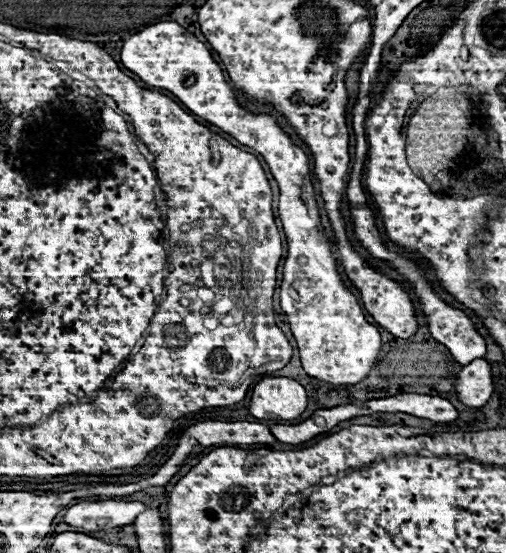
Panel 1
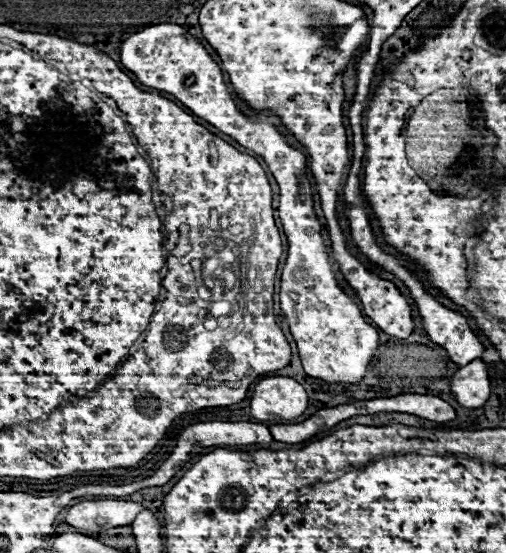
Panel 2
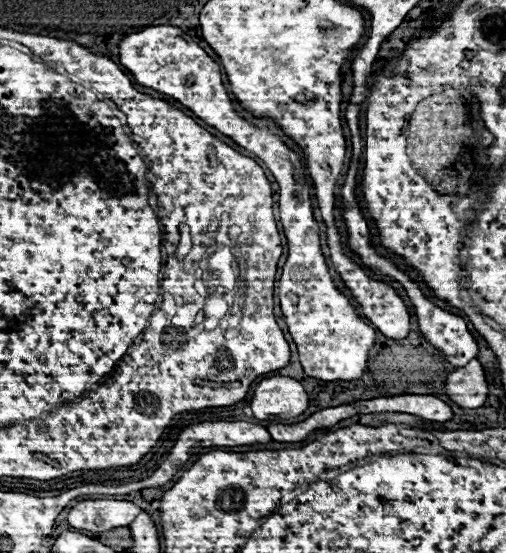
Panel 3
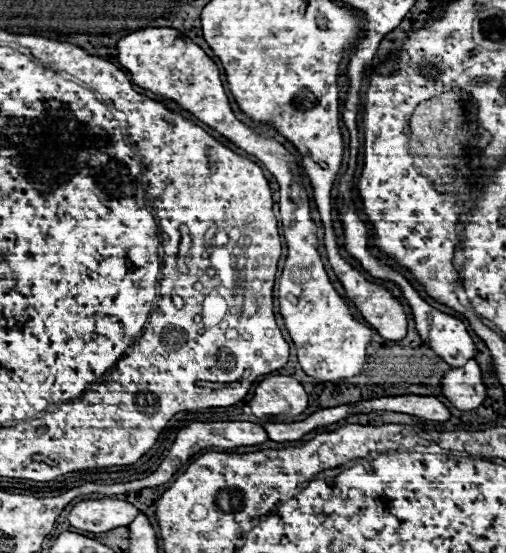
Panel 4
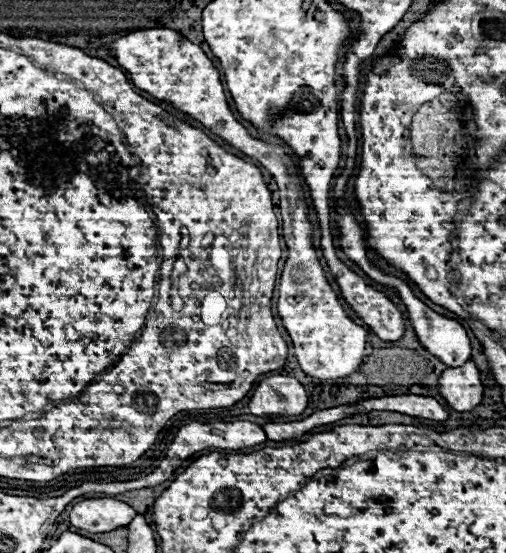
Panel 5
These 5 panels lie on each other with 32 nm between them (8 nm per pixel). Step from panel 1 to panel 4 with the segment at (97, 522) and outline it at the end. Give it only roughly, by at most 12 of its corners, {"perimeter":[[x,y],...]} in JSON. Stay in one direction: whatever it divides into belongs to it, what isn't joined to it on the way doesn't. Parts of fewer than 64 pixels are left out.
{"perimeter":[[82,500],[68,522],[108,532],[128,526],[140,510],[124,500]]}

